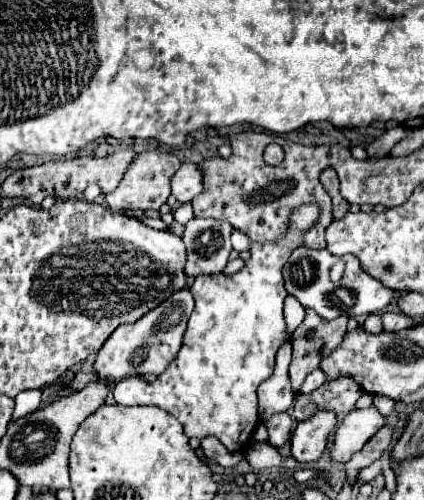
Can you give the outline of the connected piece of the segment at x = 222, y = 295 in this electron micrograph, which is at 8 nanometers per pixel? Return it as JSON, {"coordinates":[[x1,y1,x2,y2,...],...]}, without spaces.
{"coordinates":[[308,205,300,207,292,215,292,229,286,235,286,239,278,239,278,243,254,243,252,245,252,257,246,261,244,269,234,275,200,275,194,279,190,291,194,295,196,307,190,315,182,347,170,363,170,367,156,377,154,383,146,383,142,377,128,377,116,383,114,387,114,399,122,407,132,405,156,405,160,409,166,409,172,413,184,427,184,433,188,437,204,439,208,435,214,435,222,441,222,445,228,451,242,451,242,447,250,441,252,431,258,423,258,411,256,411,256,389,262,381,266,381,276,363,276,351,280,345,288,339,286,325,284,325,284,299,286,299,286,287,282,279,282,267,288,261,290,253,302,245,302,233,306,227,310,227,318,219,318,207]]}

